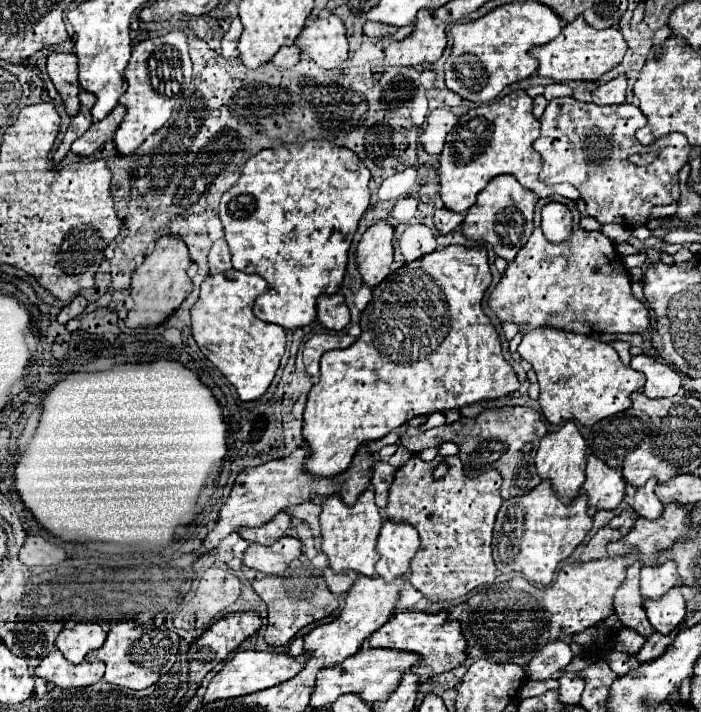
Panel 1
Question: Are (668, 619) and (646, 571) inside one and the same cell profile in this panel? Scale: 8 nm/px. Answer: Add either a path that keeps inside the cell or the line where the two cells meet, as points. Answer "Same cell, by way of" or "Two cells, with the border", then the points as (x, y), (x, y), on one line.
Two cells, with the border (644, 599), (656, 600), (657, 598), (662, 598), (666, 593), (668, 593), (670, 589), (673, 589), (673, 586), (679, 584)

